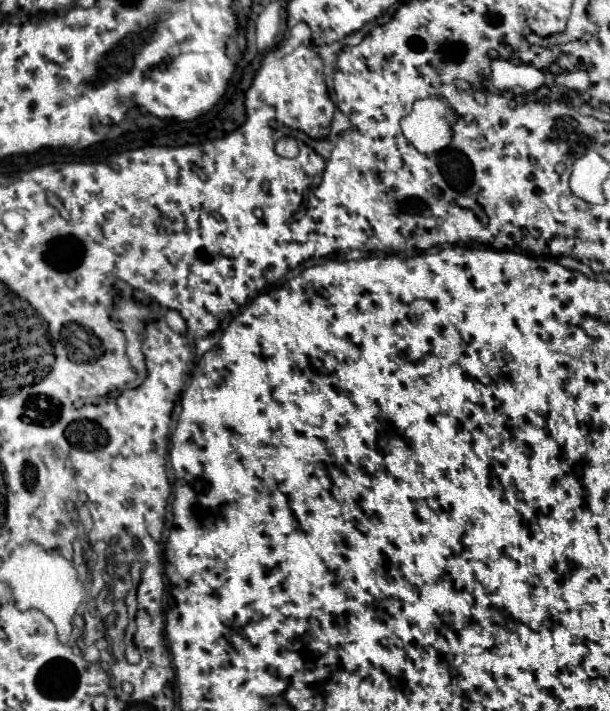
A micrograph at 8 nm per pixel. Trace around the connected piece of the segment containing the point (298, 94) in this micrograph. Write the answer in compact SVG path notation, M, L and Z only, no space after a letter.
M281 46L270 50L264 56L246 92L246 112L248 114L250 110L262 112L262 104L264 104L268 106L272 118L278 124L290 130L300 130L312 138L328 136L336 106L330 98L330 90L328 90L322 66L324 66L322 60L306 46L300 46L290 54L285 53Z

